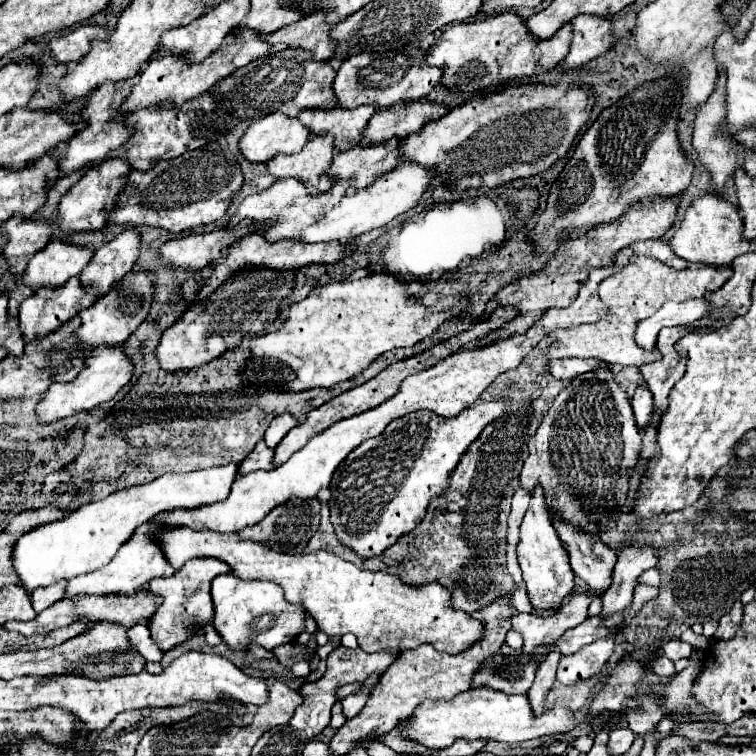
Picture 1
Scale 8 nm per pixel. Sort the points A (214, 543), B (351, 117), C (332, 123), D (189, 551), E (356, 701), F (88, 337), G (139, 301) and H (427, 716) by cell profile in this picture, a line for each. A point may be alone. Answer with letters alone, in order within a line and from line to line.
A D
B C
E
F G
H

